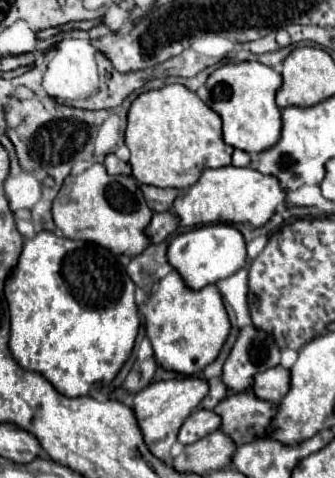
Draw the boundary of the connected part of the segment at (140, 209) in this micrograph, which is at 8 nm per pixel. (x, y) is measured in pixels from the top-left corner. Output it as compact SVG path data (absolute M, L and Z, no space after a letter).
M100 163L88 167L82 175L68 175L64 179L64 185L52 203L52 217L56 227L66 237L92 241L96 245L102 245L104 249L110 249L114 255L122 253L134 257L150 245L142 229L146 229L146 225L150 223L152 211L148 209L142 191L136 187L134 177L112 177Z

